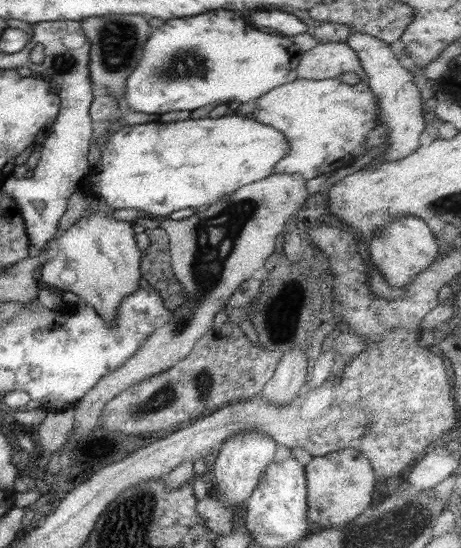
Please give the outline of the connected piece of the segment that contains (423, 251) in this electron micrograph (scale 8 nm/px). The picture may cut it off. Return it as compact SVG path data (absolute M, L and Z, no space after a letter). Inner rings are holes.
M400 216L398 220L392 220L387 227L378 229L372 237L370 253L371 262L386 281L394 287L402 288L440 256L435 235L427 227L426 221L416 216Z

